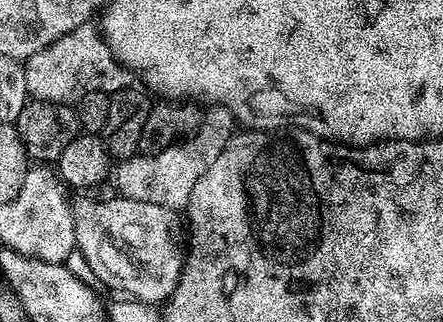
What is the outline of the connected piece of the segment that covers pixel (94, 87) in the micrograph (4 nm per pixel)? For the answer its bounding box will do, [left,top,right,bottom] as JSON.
[23,21,126,105]

